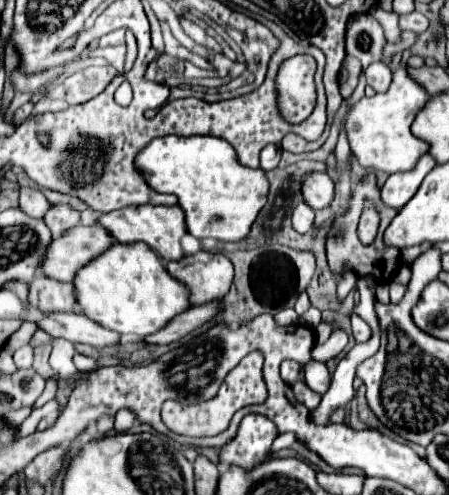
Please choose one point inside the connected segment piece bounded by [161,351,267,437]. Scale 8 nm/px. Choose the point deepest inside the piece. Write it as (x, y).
(244, 386)

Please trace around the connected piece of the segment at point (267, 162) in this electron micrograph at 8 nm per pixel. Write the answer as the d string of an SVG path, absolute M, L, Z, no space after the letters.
M267 145L263 151L261 151L261 169L263 171L269 171L269 169L275 169L279 165L279 159L281 159L281 149L277 145Z

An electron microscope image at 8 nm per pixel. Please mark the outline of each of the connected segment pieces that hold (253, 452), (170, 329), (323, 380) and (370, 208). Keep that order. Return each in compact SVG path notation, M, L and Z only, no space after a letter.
M247 415L237 437L221 449L221 465L257 467L269 457L269 447L277 437L275 425L261 415Z
M211 303L209 307L189 307L189 311L183 311L181 315L171 319L163 329L155 331L153 335L147 335L143 341L147 345L169 345L185 337L193 329L201 327L205 321L215 319L217 313L219 313L219 303Z
M309 361L305 367L305 383L309 385L309 389L313 391L319 391L321 395L329 389L329 379L331 379L331 373L327 369L327 363L321 363L321 361Z
M365 201L365 209L359 221L359 239L363 245L371 245L377 237L377 229L379 229L379 213L373 205L373 201Z

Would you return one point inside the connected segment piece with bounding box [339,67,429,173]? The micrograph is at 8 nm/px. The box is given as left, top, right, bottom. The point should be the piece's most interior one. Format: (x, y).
(377, 127)

